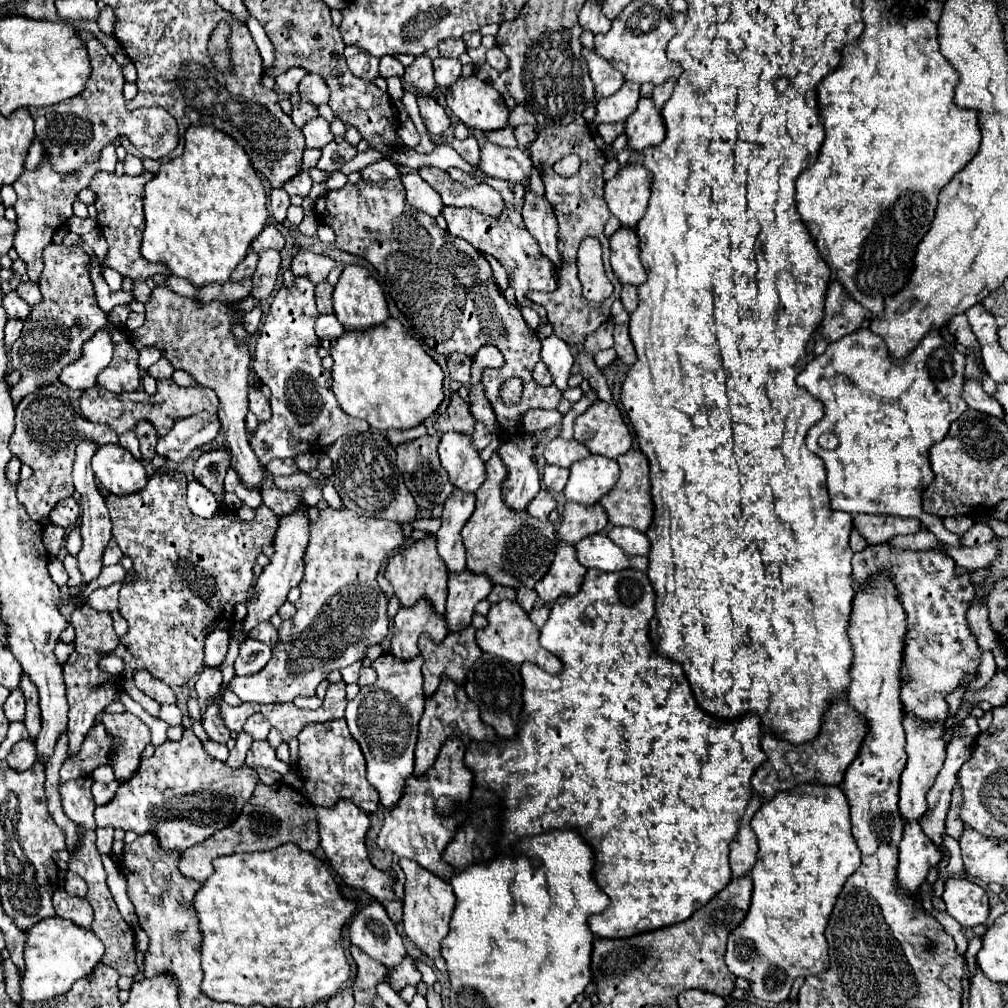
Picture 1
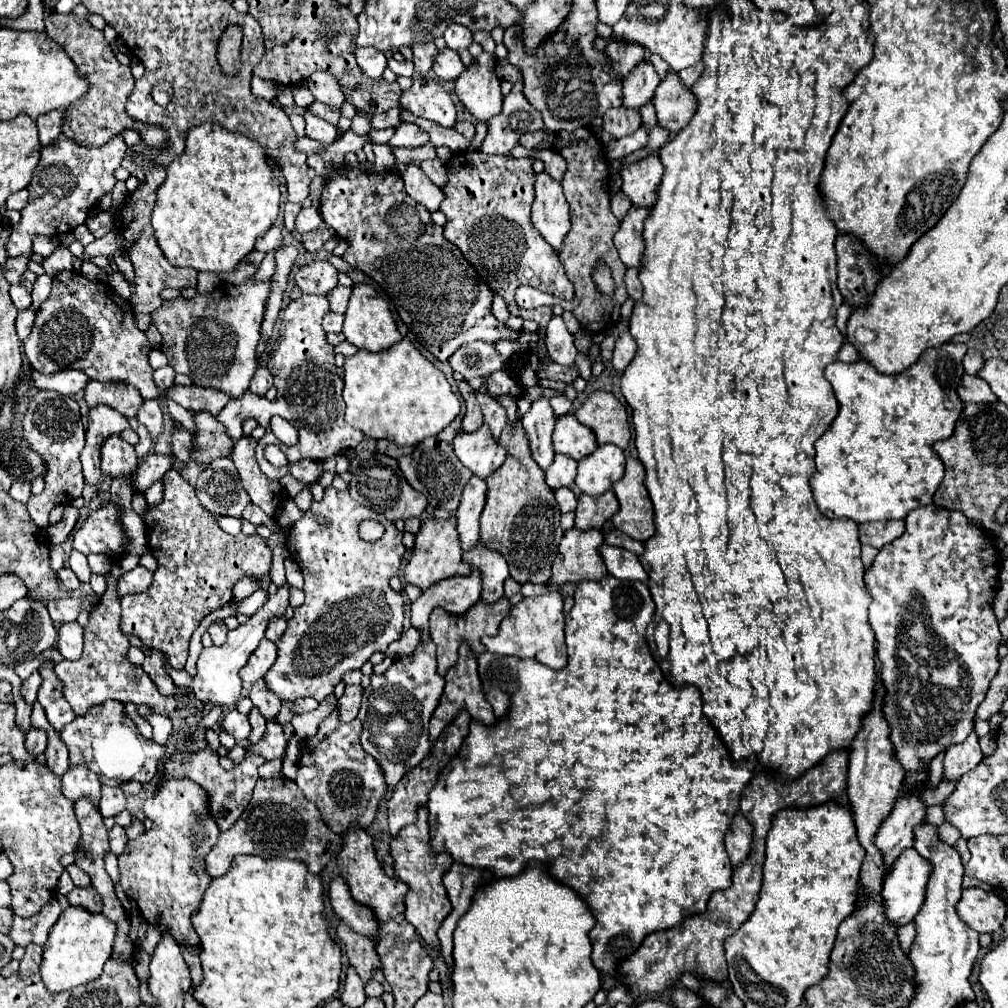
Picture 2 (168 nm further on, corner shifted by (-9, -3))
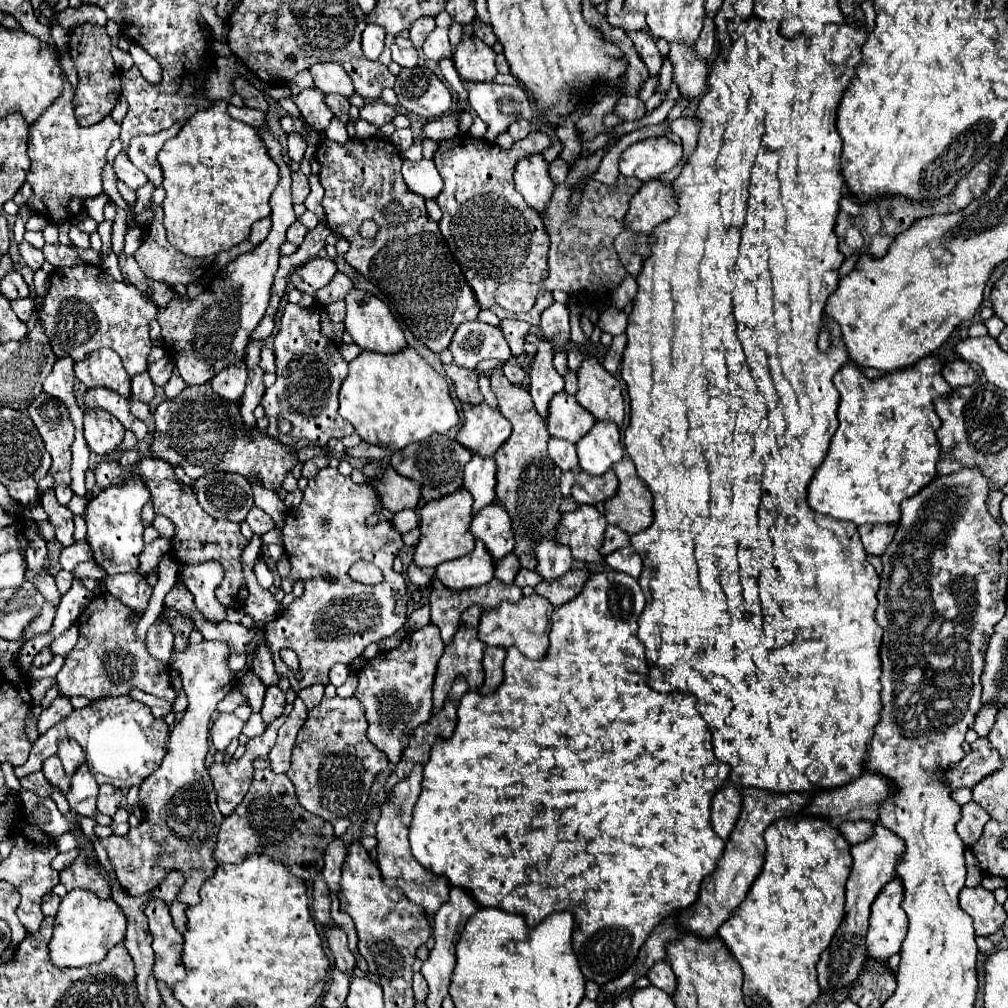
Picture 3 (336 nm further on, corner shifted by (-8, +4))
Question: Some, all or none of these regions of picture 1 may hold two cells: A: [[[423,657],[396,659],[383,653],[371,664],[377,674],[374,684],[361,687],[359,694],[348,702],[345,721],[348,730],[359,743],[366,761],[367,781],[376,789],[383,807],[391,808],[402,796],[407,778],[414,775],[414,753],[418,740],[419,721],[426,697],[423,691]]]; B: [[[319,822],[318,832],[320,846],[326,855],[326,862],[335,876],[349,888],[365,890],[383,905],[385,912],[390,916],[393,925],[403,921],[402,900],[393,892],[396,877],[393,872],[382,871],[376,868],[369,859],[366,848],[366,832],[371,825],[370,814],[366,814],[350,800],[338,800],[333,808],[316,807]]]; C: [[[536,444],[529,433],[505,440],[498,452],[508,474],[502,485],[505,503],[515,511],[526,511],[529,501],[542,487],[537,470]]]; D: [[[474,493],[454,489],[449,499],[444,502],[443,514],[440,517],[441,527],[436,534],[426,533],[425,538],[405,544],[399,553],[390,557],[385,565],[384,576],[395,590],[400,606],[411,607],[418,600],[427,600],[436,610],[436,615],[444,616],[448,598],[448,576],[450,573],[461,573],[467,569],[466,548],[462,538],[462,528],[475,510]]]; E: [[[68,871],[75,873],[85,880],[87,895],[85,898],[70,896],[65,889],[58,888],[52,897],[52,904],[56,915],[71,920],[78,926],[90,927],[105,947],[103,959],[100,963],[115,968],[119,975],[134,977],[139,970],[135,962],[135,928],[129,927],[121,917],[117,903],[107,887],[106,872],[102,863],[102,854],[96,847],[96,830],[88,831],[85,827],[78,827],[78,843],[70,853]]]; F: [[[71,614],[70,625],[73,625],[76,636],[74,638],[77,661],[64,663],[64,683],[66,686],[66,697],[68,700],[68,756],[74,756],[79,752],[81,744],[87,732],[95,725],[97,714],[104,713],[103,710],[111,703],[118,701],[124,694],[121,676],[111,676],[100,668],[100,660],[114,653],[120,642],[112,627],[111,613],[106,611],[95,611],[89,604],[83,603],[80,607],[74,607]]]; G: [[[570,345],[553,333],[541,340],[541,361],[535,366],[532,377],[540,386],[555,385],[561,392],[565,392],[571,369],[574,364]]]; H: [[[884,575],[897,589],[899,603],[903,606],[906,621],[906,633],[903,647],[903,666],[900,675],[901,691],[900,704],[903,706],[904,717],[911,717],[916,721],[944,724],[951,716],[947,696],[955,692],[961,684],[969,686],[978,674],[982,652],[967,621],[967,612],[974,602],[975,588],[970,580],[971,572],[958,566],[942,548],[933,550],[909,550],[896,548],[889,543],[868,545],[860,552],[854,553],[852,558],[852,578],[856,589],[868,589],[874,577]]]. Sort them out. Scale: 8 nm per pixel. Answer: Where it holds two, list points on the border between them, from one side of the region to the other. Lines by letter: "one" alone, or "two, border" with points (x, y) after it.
A: one
B: one
C: one
D: two, border (434, 534), (437, 553), (450, 572)
E: two, border (85, 898), (91, 907), (93, 915), (90, 926)
F: one
G: two, border (541, 360), (547, 367), (547, 371), (554, 384)
H: one

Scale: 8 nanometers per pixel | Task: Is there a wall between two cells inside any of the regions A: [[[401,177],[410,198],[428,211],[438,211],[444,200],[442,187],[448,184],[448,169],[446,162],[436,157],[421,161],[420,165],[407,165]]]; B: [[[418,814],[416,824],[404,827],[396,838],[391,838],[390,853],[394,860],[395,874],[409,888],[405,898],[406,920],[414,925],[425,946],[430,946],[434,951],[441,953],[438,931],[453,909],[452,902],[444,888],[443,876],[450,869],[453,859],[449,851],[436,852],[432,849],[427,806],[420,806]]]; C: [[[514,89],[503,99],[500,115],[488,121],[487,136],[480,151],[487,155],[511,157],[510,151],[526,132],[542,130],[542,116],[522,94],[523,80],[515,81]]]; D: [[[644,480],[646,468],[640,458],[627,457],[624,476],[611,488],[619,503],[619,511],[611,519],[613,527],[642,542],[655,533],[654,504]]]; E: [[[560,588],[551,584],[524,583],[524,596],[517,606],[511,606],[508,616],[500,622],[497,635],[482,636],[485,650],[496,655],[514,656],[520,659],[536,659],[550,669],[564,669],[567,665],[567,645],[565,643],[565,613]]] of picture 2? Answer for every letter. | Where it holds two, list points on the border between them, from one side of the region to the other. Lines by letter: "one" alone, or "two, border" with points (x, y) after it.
A: two, border (419, 166), (435, 184), (441, 187)
B: one
C: one
D: one
E: two, border (546, 585), (547, 593), (524, 597)

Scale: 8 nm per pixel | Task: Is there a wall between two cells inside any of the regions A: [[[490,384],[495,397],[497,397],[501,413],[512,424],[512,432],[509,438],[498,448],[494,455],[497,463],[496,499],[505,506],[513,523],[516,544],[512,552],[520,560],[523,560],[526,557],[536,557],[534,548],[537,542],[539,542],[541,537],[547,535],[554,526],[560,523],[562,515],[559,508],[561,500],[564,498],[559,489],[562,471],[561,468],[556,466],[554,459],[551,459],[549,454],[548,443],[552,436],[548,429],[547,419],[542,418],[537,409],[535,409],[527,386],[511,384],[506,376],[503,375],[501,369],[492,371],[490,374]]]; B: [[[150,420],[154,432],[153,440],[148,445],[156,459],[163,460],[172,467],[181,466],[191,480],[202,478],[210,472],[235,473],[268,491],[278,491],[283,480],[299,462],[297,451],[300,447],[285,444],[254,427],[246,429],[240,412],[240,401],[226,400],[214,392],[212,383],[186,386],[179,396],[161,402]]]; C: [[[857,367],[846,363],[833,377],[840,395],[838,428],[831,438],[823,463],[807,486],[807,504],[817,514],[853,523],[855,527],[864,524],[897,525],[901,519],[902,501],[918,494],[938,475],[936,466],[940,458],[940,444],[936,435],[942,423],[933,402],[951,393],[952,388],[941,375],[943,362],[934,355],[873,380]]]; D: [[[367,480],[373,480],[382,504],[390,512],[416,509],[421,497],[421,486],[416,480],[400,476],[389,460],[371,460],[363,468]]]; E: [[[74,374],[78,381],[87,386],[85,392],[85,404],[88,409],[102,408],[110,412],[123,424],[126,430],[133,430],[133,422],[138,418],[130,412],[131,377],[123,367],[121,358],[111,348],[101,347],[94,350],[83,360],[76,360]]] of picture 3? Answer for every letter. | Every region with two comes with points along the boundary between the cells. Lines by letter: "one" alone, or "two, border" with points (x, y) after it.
A: one
B: one
C: one
D: one
E: two, border (87, 388), (103, 385), (114, 389), (129, 401)

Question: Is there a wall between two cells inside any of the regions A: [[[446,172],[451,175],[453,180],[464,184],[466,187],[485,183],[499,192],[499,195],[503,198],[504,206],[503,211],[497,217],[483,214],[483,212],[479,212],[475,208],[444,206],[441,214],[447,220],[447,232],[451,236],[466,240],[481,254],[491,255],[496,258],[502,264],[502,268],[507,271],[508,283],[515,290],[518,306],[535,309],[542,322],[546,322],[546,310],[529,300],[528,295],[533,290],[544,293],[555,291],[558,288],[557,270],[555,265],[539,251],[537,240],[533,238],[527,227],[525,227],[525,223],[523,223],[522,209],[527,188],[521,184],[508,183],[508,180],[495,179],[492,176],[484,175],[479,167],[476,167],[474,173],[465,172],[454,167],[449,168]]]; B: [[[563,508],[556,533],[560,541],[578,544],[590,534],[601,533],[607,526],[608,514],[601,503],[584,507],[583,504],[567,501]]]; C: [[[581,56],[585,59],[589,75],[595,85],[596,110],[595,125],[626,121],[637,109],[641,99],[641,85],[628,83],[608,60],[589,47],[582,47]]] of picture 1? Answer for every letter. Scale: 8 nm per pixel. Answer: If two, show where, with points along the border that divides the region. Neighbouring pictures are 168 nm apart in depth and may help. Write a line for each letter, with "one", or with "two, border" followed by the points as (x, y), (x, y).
A: one
B: one
C: two, border (626, 81), (611, 95), (606, 95), (596, 101)

